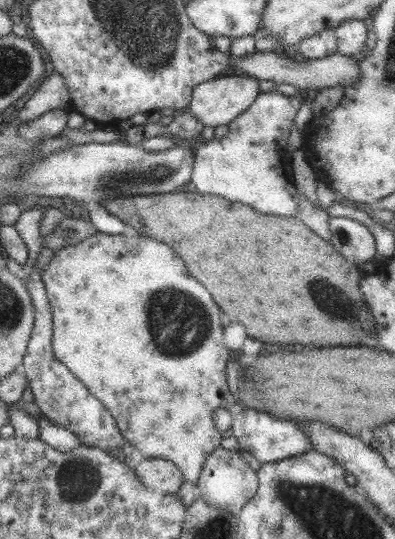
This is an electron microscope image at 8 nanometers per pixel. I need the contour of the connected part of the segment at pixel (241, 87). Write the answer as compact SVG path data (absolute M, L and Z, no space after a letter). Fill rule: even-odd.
M236 75L221 76L210 81L203 81L192 88L191 99L185 110L192 113L192 116L196 117L196 120L204 126L228 125L234 117L248 109L258 97L260 93L258 83L259 80L255 77Z

